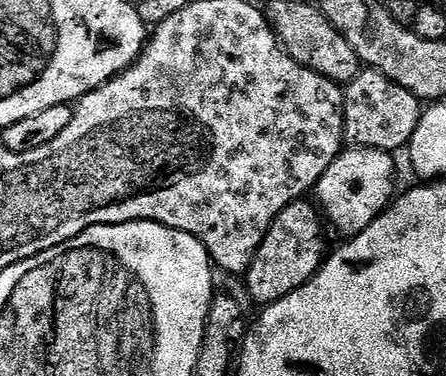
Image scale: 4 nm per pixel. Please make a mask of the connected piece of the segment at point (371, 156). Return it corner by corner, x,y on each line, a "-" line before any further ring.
345,146
314,186
315,194
320,197
319,204
324,205
325,214
328,213
336,223
356,223
359,219
371,221
394,197
392,186
396,183
396,163
392,160
393,152
377,146
359,146

